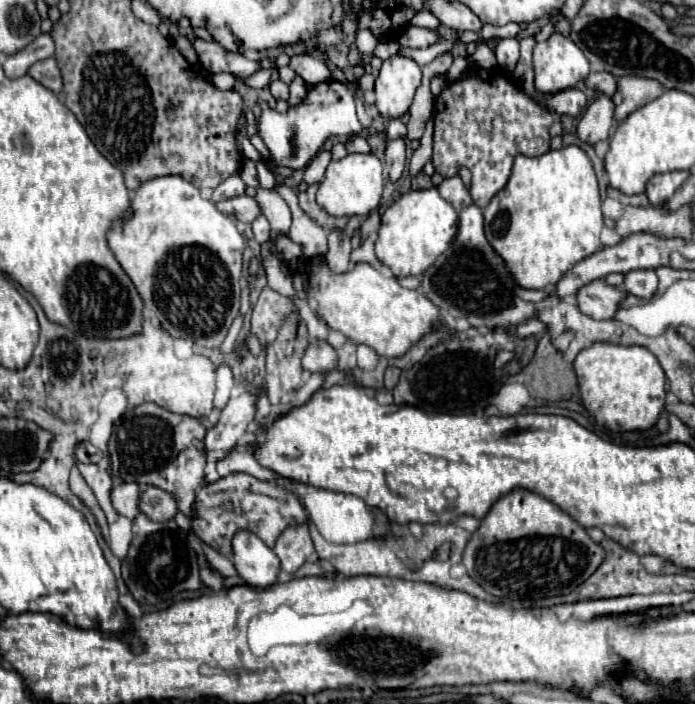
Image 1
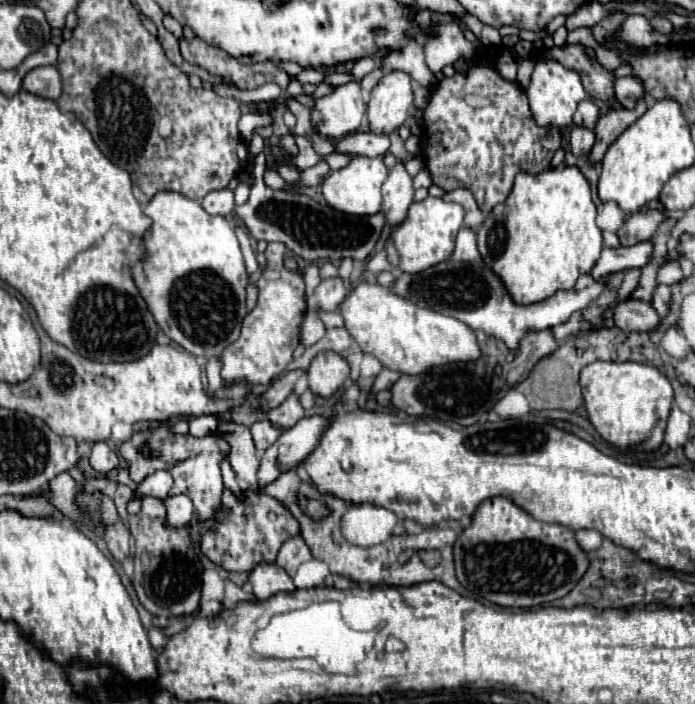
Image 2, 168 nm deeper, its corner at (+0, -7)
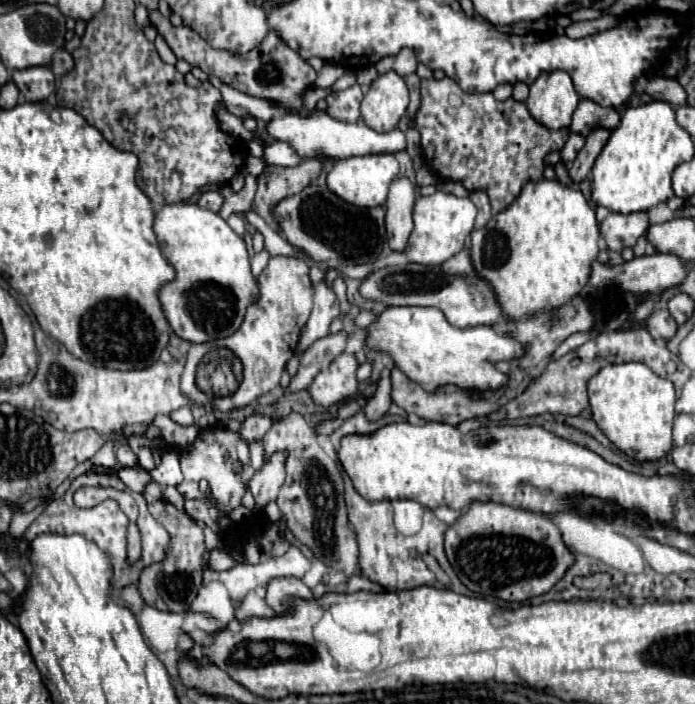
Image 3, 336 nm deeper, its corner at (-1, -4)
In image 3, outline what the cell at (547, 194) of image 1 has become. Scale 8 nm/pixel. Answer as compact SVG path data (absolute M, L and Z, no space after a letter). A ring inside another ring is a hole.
M553 180L527 182L521 196L493 220L495 222L489 222L483 230L471 232L471 262L477 276L491 284L503 316L517 322L519 318L531 316L535 312L555 310L571 302L585 288L591 276L591 264L599 254L599 222L595 220L595 212L589 208L585 196L579 190L571 190Z

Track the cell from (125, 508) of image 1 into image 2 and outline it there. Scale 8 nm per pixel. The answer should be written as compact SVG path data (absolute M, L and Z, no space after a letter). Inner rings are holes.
M156 471L154 475L146 477L136 489L134 489L134 499L144 499L144 497L160 497L166 499L168 491L172 489L172 475L170 471Z

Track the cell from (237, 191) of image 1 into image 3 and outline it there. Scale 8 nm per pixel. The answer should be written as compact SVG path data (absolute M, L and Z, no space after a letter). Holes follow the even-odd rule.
M209 190L209 192L201 194L197 206L207 208L207 210L211 210L211 212L219 212L219 208L223 206L223 196L221 196L217 190Z

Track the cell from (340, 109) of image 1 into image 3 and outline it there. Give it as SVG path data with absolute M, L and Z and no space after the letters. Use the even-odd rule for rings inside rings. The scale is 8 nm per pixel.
M353 84L339 92L331 92L327 94L327 112L341 122L357 122L361 118L359 114L361 98L363 92L359 84Z

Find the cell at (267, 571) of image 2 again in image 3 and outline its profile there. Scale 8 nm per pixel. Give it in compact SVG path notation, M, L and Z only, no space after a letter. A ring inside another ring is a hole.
M283 578L283 580L273 580L267 586L267 604L275 610L275 614L285 614L287 600L299 598L299 600L311 600L313 592L299 580L299 578Z

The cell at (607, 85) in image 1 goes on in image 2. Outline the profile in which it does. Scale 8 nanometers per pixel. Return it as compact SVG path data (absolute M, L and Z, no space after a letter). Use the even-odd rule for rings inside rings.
M620 77L614 81L614 99L630 109L636 105L636 101L644 97L644 91L642 91L642 83L638 83L638 79L630 79L630 77Z

